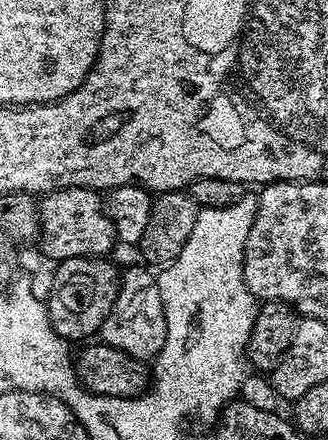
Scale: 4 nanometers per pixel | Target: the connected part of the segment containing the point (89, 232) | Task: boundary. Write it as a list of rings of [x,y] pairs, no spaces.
[[[63,188],[46,192],[40,197],[39,209],[41,219],[41,231],[39,245],[41,252],[45,256],[50,256],[54,262],[79,258],[80,256],[105,256],[115,245],[113,235],[113,224],[109,221],[109,213],[106,205],[103,203],[96,191],[92,188]]]

